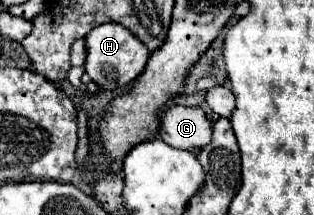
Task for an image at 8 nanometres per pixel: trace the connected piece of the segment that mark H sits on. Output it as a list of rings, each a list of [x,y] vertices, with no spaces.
[[[103,23],[87,35],[85,69],[91,81],[97,83],[101,89],[117,89],[131,85],[143,73],[147,59],[149,59],[149,49],[145,47],[145,43],[119,23]]]

